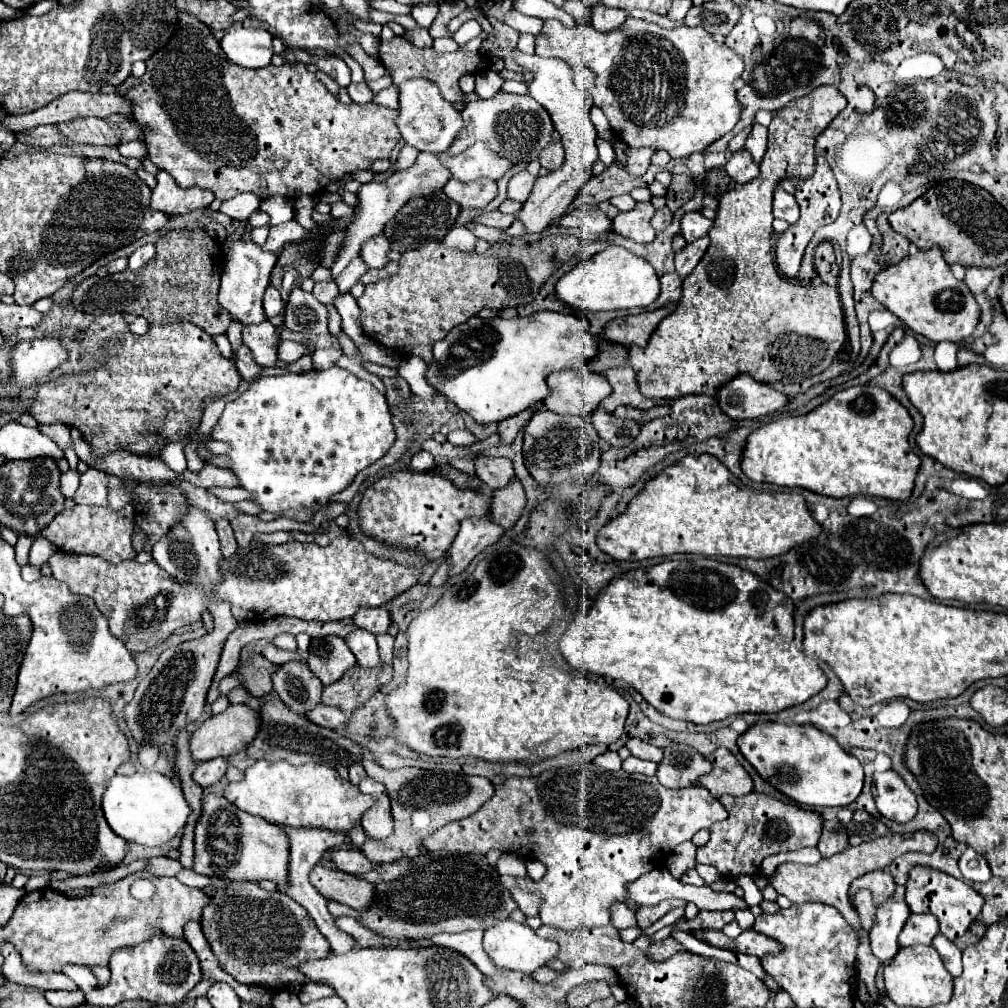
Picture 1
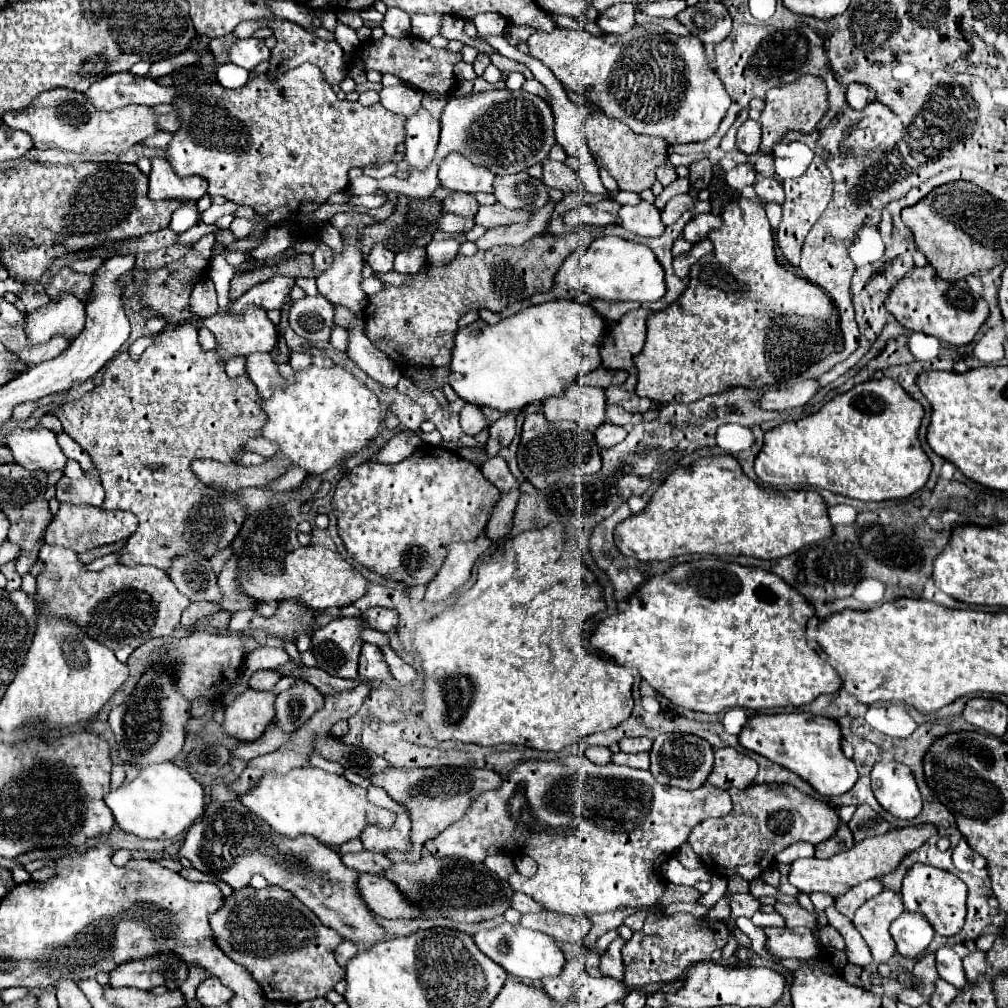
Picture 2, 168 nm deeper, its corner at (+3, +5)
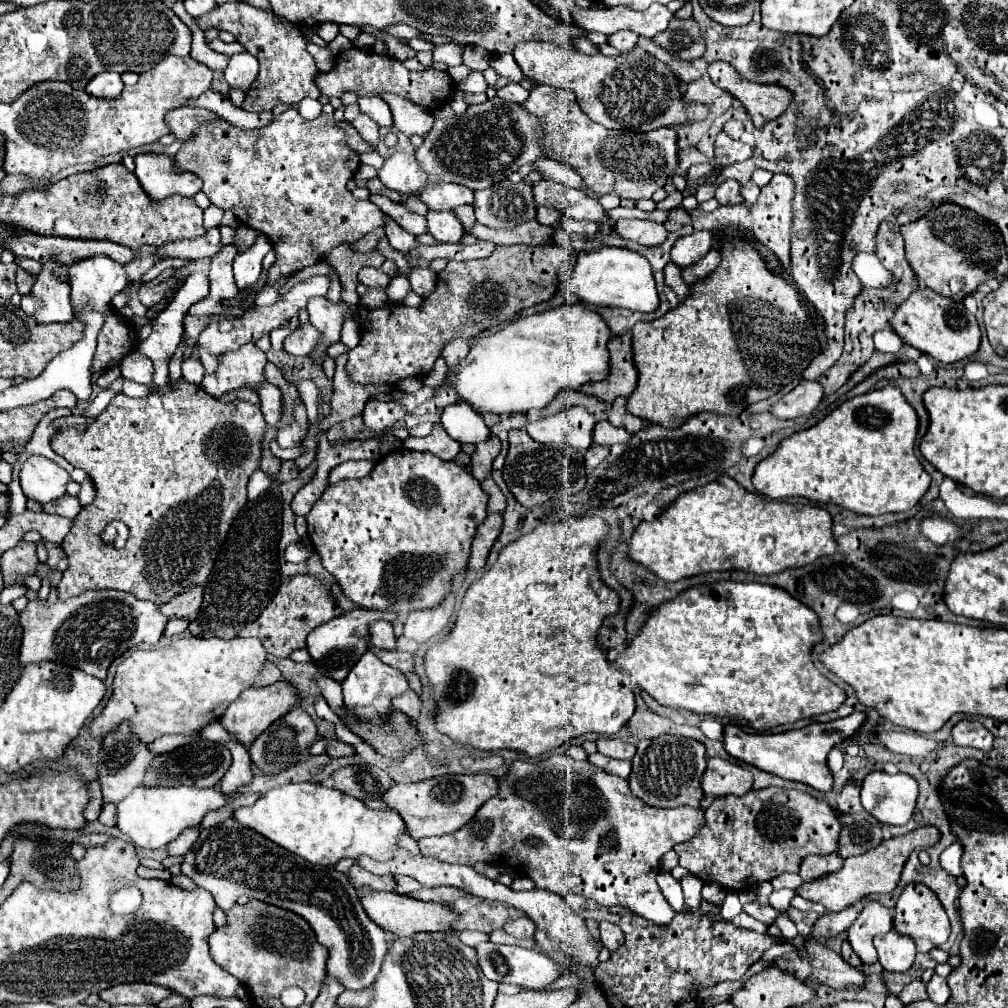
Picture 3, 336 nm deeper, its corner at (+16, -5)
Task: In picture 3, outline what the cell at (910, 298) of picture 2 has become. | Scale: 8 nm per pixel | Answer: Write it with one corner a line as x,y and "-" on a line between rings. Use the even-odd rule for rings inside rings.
926,287
912,293
912,297
908,297
908,301
898,307
890,325
906,345
916,347
924,355
930,355
942,363
968,359
980,347
980,327
976,317
962,303
938,295

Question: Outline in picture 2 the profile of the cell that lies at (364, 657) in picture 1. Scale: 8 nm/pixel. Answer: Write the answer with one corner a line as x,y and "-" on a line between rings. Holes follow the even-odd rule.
363,643
361,655
359,655
359,675
365,681
387,681
387,679
391,679
389,669
387,669
385,659
383,659
383,653
377,645

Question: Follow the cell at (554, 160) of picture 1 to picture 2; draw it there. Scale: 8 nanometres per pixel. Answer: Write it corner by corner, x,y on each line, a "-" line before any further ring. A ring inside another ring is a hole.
545,159
543,163
543,183
549,187
555,187
559,191
581,191
581,183
577,173
565,165
563,161
553,161
553,159

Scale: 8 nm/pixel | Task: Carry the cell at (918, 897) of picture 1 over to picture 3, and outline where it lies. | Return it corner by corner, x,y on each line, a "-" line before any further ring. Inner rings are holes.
910,883
902,891
902,895
900,895
898,903
896,903
894,929
900,935
910,937
916,943
918,951
928,953
930,949
936,949
942,943
946,943
946,939
950,935
950,921
948,921
948,915
946,915
944,907
940,905
940,901
938,901
938,897
936,897
936,893
932,889
928,889
922,883

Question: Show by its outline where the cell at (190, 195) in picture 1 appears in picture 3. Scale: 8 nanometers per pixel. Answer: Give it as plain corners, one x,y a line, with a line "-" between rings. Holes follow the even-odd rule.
138,153
134,161
134,173
140,179
144,191
154,201
166,199
170,195
194,197
202,189
202,181
198,175
176,171
174,159
164,153

